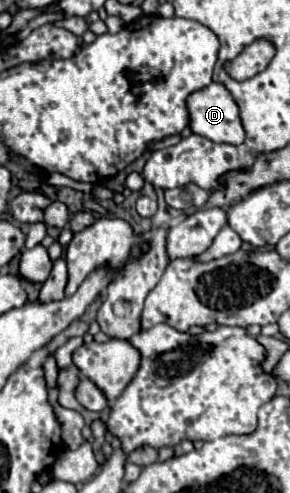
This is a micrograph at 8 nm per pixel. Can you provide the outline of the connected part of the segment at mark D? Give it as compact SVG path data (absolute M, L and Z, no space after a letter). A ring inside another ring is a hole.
M211 83L199 91L193 91L187 97L187 111L189 111L189 127L195 135L203 135L215 143L229 143L241 145L245 141L245 131L239 119L239 107L231 93L221 83Z

